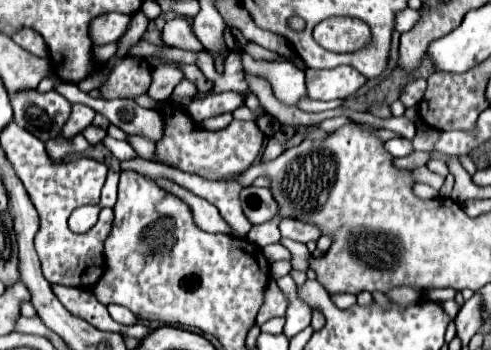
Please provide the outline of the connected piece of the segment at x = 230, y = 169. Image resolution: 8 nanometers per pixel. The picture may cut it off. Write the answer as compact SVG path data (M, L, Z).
M173 102L163 106L163 122L163 138L157 142L155 160L211 181L233 180L245 172L259 156L265 138L255 122L243 120L233 120L227 128L217 132L199 130L199 126L187 118L187 112Z

